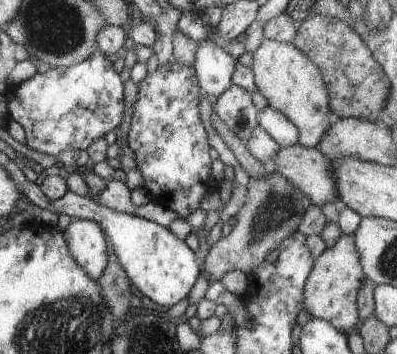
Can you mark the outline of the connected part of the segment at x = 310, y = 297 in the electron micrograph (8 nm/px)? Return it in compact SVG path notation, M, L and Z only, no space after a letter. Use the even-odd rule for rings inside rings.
M341 234L335 245L317 258L314 258L313 270L307 277L303 294L304 309L315 319L321 319L349 336L353 333L360 316L356 305L357 293L362 287L362 282L367 280L360 263L358 252L354 243L354 234Z

